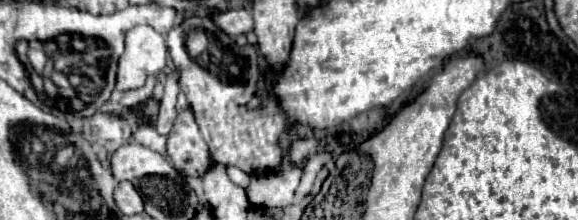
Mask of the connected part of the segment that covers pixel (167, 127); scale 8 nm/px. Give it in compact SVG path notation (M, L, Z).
M173 69L167 79L165 79L165 93L161 99L161 109L159 109L159 117L155 123L155 131L159 135L167 135L171 131L171 125L175 121L175 101L177 101L177 93L179 93L179 71Z

